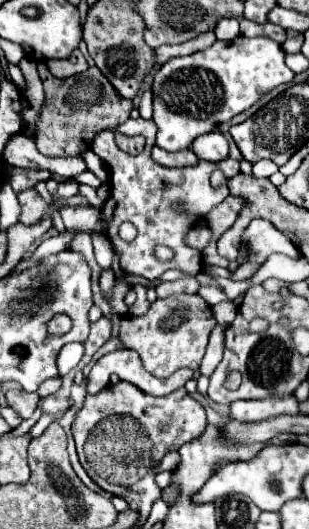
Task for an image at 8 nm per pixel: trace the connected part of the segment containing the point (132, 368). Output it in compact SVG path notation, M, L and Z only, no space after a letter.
M118 349L96 361L96 365L92 367L92 371L88 375L88 393L96 395L100 389L104 389L108 385L108 377L112 373L116 373L122 381L134 383L144 393L158 397L158 395L168 395L168 393L180 389L188 379L192 379L194 371L184 367L184 369L176 371L174 375L170 375L168 379L158 379L158 377L152 377L144 369L140 355L136 351Z

